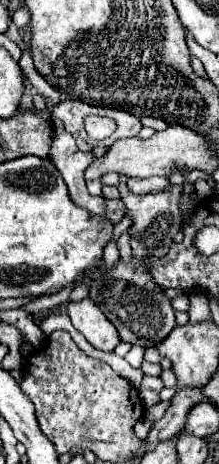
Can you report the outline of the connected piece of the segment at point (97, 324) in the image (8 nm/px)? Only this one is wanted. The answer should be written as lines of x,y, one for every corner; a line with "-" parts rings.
82,299
76,303
70,301
66,311
72,319
72,325
88,339
92,347
100,351
114,351
114,347
120,343
116,327
104,317
104,313
100,313
92,299

